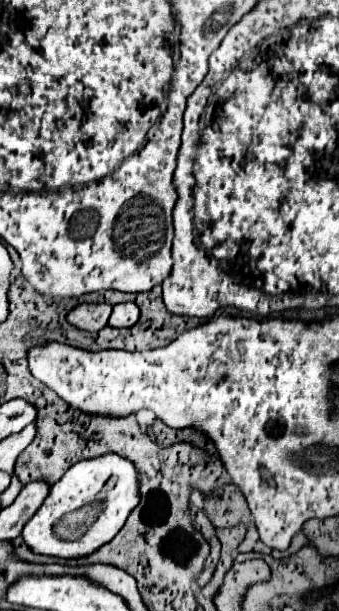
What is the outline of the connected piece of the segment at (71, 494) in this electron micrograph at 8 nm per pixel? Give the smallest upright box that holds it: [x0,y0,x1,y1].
[22,452,140,558]

